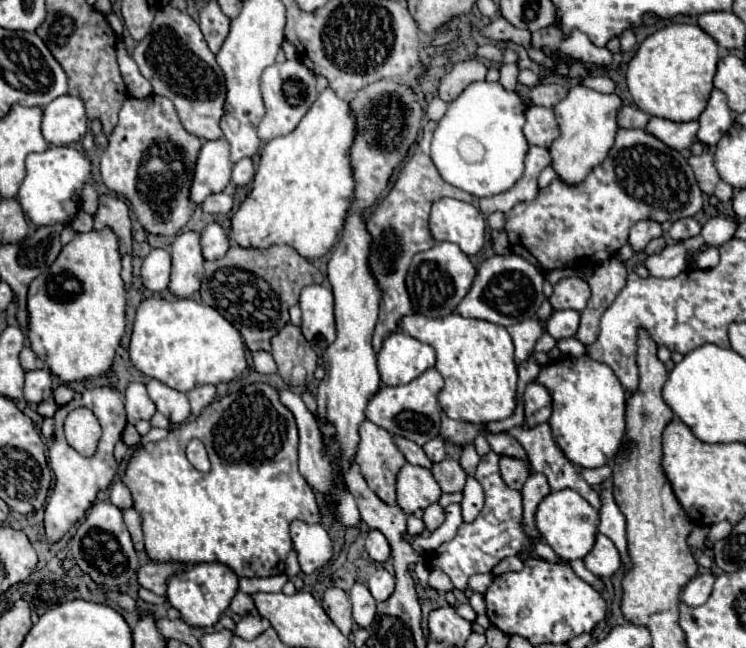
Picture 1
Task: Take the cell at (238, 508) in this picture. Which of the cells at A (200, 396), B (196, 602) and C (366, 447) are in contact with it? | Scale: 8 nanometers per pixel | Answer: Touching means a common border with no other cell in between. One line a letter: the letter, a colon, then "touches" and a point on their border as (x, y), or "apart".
A: touches (205, 407)
B: touches (220, 563)
C: apart

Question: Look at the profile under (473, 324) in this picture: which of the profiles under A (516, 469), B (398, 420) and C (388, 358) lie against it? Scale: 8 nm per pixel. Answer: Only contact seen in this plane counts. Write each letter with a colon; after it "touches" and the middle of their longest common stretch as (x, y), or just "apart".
A: apart
B: touches (441, 389)
C: touches (422, 343)

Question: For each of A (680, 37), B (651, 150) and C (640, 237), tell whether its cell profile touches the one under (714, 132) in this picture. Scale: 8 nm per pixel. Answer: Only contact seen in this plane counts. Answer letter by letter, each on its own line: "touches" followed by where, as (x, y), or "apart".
A: touches (706, 104)
B: apart
C: apart

